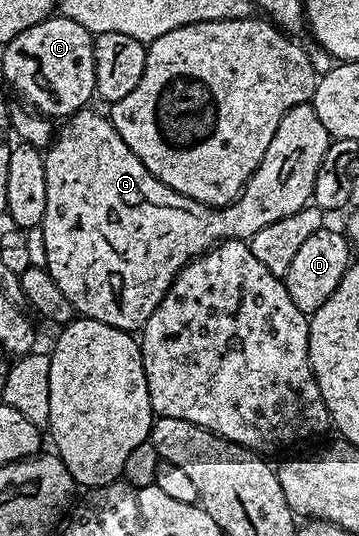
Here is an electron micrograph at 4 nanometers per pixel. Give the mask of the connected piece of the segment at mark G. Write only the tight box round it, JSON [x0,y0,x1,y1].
[40,102,331,332]

